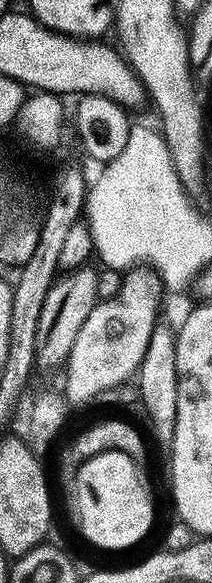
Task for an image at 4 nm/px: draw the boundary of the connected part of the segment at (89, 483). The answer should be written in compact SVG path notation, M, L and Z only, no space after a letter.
M117 449L96 454L74 470L76 521L90 544L100 549L128 549L151 531L152 493L140 473L141 466Z

